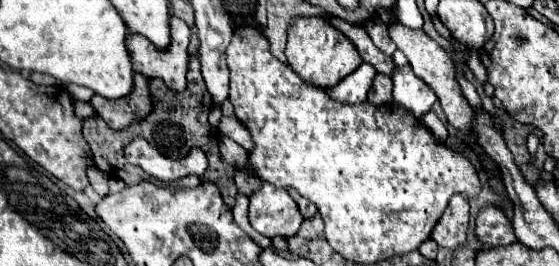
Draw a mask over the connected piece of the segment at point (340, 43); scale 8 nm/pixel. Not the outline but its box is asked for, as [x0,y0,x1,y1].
[286,17,362,89]

